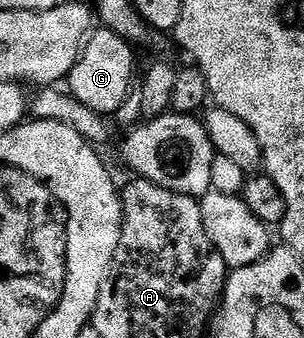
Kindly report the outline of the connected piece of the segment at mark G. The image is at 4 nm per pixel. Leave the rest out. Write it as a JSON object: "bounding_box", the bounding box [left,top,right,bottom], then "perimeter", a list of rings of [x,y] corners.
{"bounding_box":[69,28,135,115],"perimeter":[[[96,28],[83,42],[83,51],[69,78],[69,92],[94,113],[113,115],[131,94],[135,77],[135,53],[131,42],[113,31]]]}

